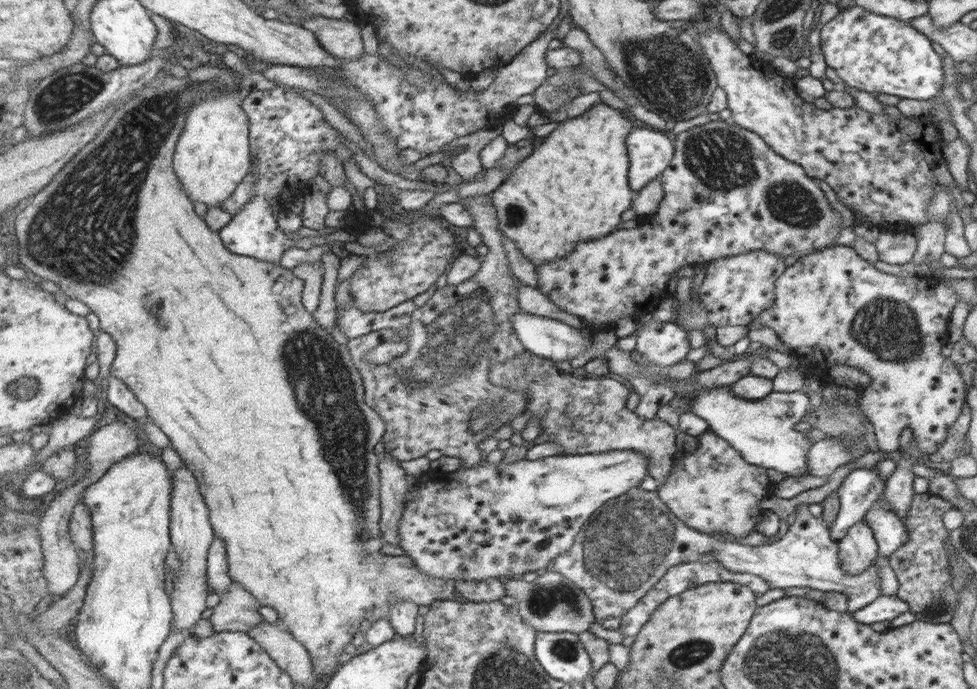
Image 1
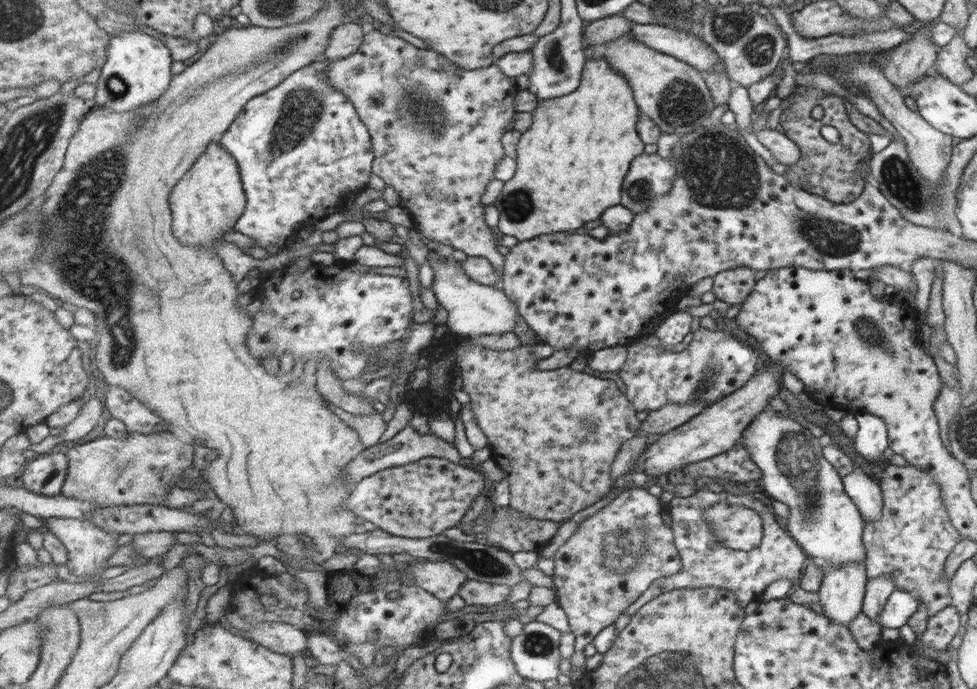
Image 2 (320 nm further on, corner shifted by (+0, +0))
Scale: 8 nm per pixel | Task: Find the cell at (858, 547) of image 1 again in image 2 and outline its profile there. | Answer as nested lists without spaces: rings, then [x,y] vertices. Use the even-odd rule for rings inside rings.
[[[863,562],[829,566],[817,592],[822,614],[833,624],[851,623],[863,611],[864,590],[868,581]]]

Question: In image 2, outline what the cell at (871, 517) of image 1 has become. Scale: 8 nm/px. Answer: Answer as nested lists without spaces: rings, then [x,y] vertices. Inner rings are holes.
[[[856,468],[843,477],[843,486],[844,492],[860,509],[861,516],[866,518],[866,522],[879,520],[883,499],[874,477]]]

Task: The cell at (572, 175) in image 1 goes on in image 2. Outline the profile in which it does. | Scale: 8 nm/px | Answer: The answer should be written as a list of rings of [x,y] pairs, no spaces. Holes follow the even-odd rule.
[[[591,58],[585,63],[580,87],[571,94],[554,99],[540,100],[533,110],[532,125],[521,134],[517,144],[517,167],[514,176],[504,183],[494,205],[499,209],[500,221],[497,230],[528,241],[536,236],[557,232],[585,231],[595,225],[601,212],[613,204],[619,204],[619,188],[631,162],[643,153],[644,144],[637,138],[635,128],[637,108],[631,98],[631,85],[619,71],[616,71],[606,58]],[[559,132],[559,134],[555,134]],[[547,148],[547,150],[543,150]],[[573,164],[573,166],[569,166]],[[553,170],[553,174],[551,174]],[[537,180],[557,180],[547,188],[549,182]],[[539,196],[539,198],[521,198]]]

